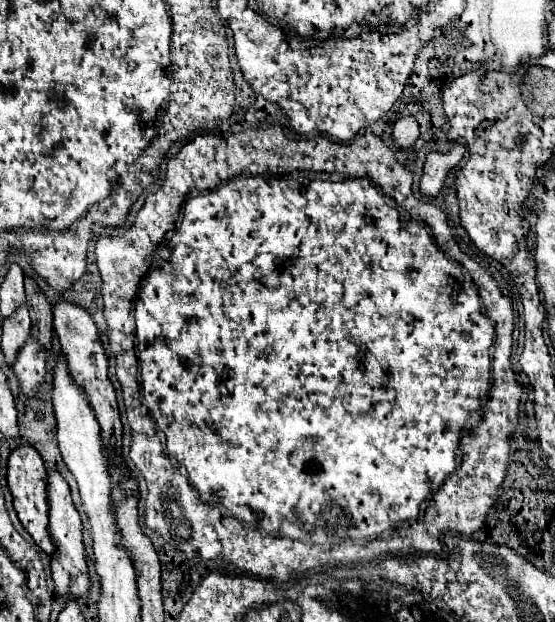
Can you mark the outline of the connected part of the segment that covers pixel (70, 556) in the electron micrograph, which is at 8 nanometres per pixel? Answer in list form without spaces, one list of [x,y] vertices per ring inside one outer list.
[[[47,470],[47,498],[49,498],[49,536],[55,544],[55,552],[51,556],[51,578],[61,596],[85,596],[89,590],[87,562],[81,540],[81,516],[73,506],[69,484],[53,470]]]

